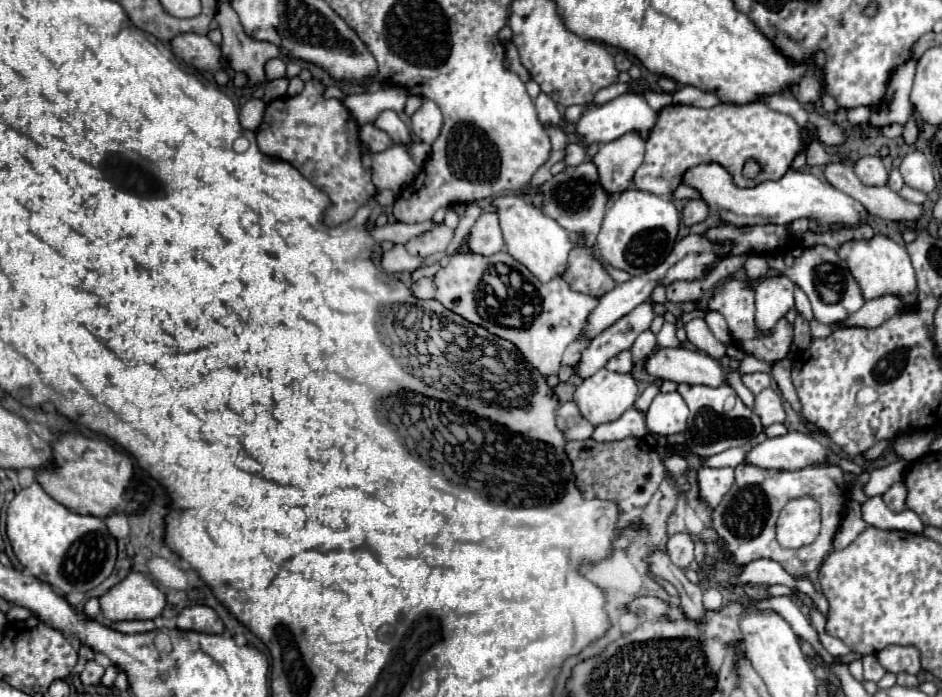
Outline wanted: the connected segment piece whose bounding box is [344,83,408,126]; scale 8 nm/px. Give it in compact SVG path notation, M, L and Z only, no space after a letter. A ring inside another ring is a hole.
M384 83L376 91L348 95L344 99L344 105L357 123L362 126L368 122L374 122L383 110L394 110L398 113L404 111L408 93L400 85Z

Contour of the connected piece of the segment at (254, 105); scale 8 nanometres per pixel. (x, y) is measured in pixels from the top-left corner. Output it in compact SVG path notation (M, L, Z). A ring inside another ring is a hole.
M250 99L242 109L240 109L240 125L244 129L250 129L250 131L256 131L258 125L260 125L260 119L264 117L264 109L266 109L266 103L260 101L260 99Z

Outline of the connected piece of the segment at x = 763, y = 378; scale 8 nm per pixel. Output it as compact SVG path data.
M748 373L748 375L742 375L742 383L754 393L758 395L762 389L770 387L772 385L772 377L768 373Z

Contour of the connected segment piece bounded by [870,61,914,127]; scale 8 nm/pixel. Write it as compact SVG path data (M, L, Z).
M914 61L902 63L900 67L894 71L888 83L888 95L886 95L888 99L884 99L884 103L872 109L870 123L876 127L884 127L890 123L904 125L908 119L908 111L910 111L908 95L910 95L912 79L914 79Z

